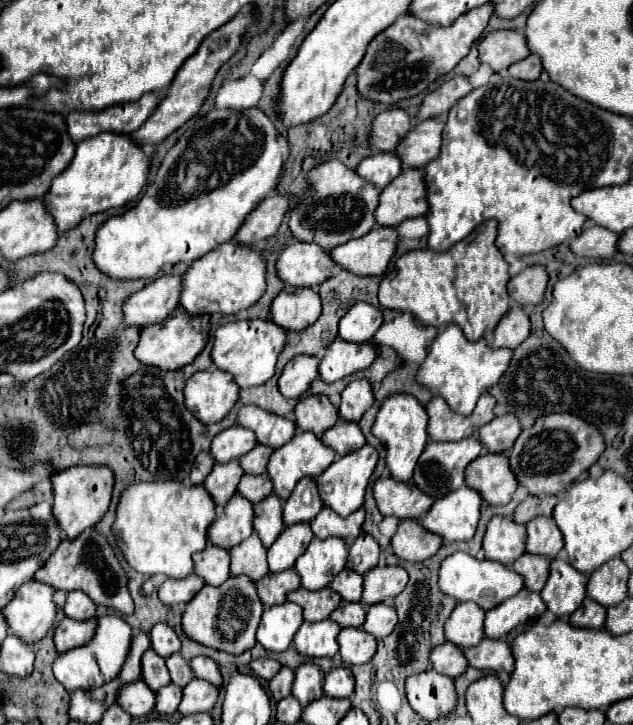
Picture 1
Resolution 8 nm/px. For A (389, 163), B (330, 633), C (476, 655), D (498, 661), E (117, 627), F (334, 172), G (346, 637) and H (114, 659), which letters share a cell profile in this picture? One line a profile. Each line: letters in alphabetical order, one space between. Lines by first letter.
A
B
C D
E H
F
G

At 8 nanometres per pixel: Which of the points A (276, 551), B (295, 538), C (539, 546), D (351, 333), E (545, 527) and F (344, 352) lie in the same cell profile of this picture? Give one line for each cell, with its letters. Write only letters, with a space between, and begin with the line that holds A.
A B
C E
D
F

